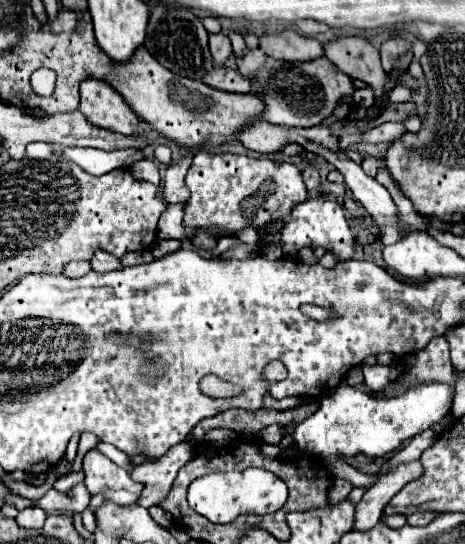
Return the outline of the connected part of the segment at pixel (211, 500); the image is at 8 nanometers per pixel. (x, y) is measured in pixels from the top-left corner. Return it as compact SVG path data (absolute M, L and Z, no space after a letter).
M256 467L244 471L210 473L194 481L188 489L190 507L215 524L230 523L244 513L252 513L255 516L275 513L276 509L284 506L287 498L288 488L284 481L270 471Z

